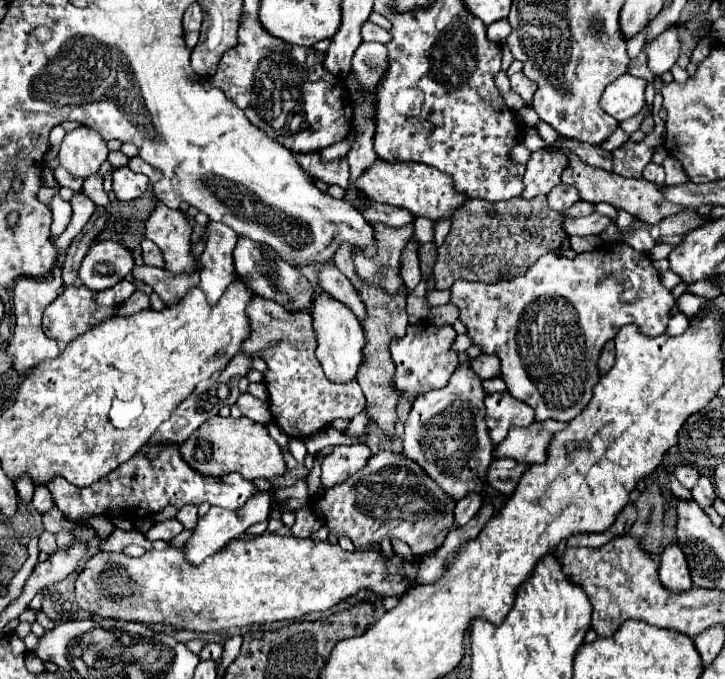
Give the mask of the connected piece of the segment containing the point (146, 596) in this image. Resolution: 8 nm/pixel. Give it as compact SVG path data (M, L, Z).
M264 532L264 534L260 534L260 536L256 536L256 538L238 538L238 540L230 540L224 548L222 548L222 552L216 552L216 556L208 556L208 560L204 560L204 564L200 564L200 566L192 566L192 564L188 564L186 560L184 560L184 546L182 548L174 548L172 544L168 544L168 548L164 548L164 550L148 550L148 552L144 552L144 556L140 556L140 558L132 558L132 556L126 556L126 554L116 554L116 552L98 552L98 554L94 554L86 564L84 564L84 570L80 572L80 576L76 578L76 602L78 602L78 606L82 608L82 610L86 610L86 612L90 612L90 614L94 614L94 616L102 616L102 618L116 618L116 620L134 620L134 622L144 622L144 624L156 624L156 622L160 622L160 624L170 624L172 628L178 628L178 630L192 630L192 632L216 632L220 634L224 634L226 638L227 634L231 632L231 629L240 628L240 634L235 635L244 635L248 632L255 632L260 629L260 626L264 624L270 624L273 622L282 622L282 621L294 621L300 620L304 614L308 614L308 612L320 612L320 610L328 610L328 608L332 608L334 604L338 604L342 598L346 598L346 596L350 596L350 594L356 594L358 590L374 590L376 594L382 594L382 596L400 596L412 582L414 582L414 578L416 578L416 570L418 570L418 560L420 558L412 558L410 562L404 562L404 560L400 560L398 556L392 556L390 560L386 560L380 552L374 552L374 550L368 550L368 552L344 552L338 544L330 544L328 540L324 540L324 542L316 542L316 540L310 540L310 538L296 538L296 536L280 536L280 534L268 534L268 532Z

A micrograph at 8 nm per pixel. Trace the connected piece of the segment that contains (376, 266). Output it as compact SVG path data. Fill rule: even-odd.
M372 224L376 230L378 254L374 258L364 256L362 252L354 252L356 276L362 280L370 280L372 284L384 288L390 296L396 296L404 286L400 274L400 256L404 246L414 234L414 226L408 224L404 228L390 228L384 224Z

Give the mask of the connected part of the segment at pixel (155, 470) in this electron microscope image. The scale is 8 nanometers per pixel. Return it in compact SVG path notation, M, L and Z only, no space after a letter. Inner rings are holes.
M174 444L172 448L158 448L160 456L156 456L156 460L144 460L144 456L140 456L138 452L132 460L120 464L116 472L110 472L108 476L100 478L100 482L88 488L76 488L74 484L68 484L68 480L64 480L62 476L56 476L56 480L48 482L48 490L52 492L54 504L64 512L64 516L72 524L84 528L90 528L88 520L94 516L122 516L128 520L144 520L148 518L148 514L156 514L168 504L182 508L184 504L198 506L202 502L210 502L212 506L236 510L256 492L256 486L252 482L234 472L220 478L200 476L200 472L184 464L178 448L178 444Z

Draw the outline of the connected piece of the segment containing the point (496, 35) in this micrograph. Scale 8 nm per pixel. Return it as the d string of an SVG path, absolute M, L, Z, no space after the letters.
M508 20L494 22L494 24L490 24L490 26L488 26L488 40L492 40L492 42L498 42L498 44L504 44L510 32L512 32L512 28L510 28Z

